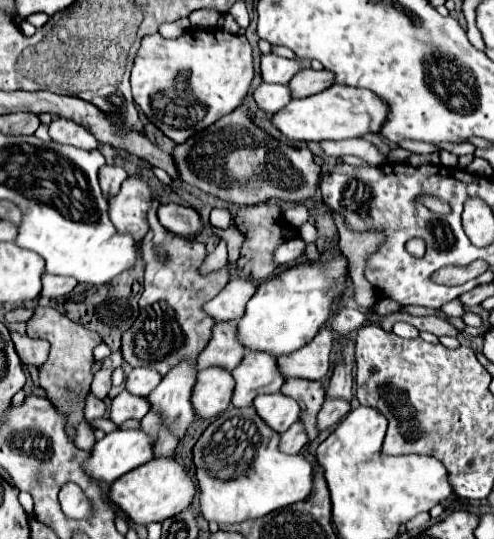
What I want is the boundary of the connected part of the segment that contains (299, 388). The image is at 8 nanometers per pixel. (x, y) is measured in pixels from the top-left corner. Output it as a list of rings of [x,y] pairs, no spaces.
[[[288,378],[280,390],[282,394],[294,398],[300,402],[300,422],[306,426],[310,442],[318,438],[318,426],[316,426],[316,414],[320,412],[326,392],[322,382],[318,380],[304,380],[304,378]]]

